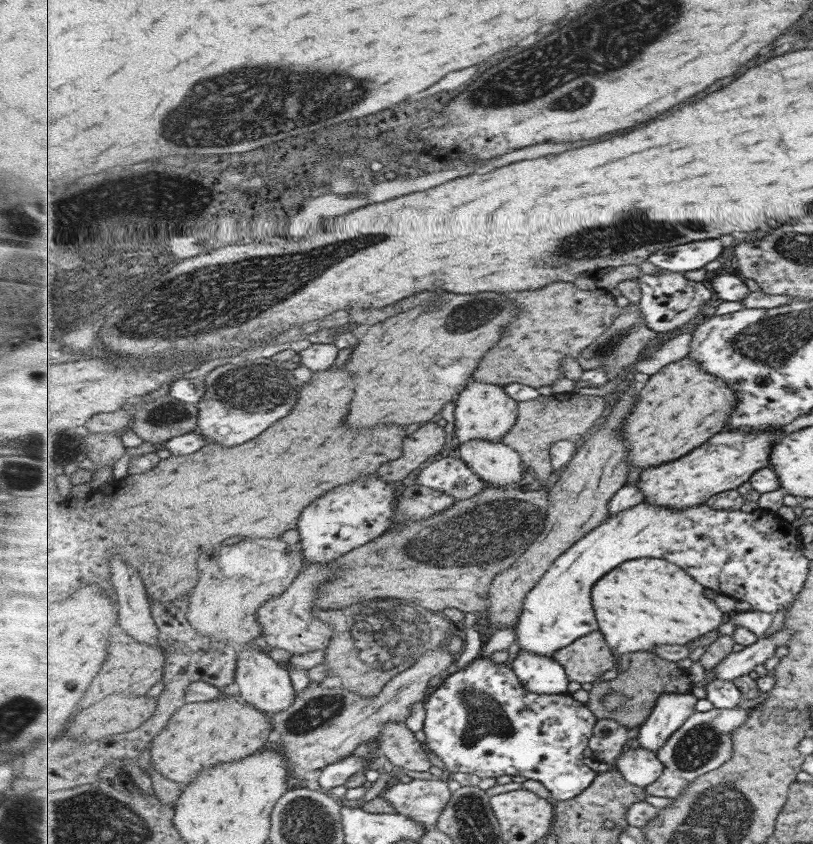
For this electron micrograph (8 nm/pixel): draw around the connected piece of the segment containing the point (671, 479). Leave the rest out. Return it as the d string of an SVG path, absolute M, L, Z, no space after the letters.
M771 428L761 433L747 434L745 430L726 430L717 433L710 442L693 449L693 453L641 472L639 488L645 494L644 502L653 502L671 510L687 510L706 504L709 498L728 490L739 489L761 468L770 467L775 442L782 440L784 428Z

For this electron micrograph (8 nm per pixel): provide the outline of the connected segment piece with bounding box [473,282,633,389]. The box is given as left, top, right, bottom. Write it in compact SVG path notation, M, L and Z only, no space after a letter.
M551 282L539 290L526 290L511 295L511 300L519 304L521 311L517 313L511 326L508 326L502 340L484 357L476 372L473 373L473 381L492 383L501 387L513 383L537 389L542 386L551 387L557 380L565 377L561 372L564 358L578 359L582 351L597 341L597 338L612 326L619 315L633 309L632 304L624 307L617 306L615 297L608 289L597 287L593 290L580 290L573 285L573 282Z

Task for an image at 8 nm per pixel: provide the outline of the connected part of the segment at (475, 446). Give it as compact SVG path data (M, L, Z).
M469 440L459 446L458 455L490 486L516 486L523 480L523 458L503 442Z

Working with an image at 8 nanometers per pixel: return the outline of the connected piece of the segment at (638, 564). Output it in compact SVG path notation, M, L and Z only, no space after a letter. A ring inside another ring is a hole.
M665 559L625 562L593 588L593 606L601 632L619 652L649 652L655 646L684 645L724 628L728 614L705 596L705 587Z

